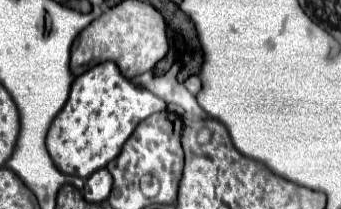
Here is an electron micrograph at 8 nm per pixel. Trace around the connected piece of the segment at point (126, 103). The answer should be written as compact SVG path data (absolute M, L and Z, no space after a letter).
M99 63L73 81L71 95L47 133L47 151L59 171L87 179L119 155L139 121L165 109L165 101L125 79L115 63Z

